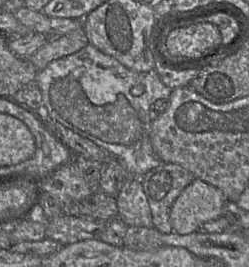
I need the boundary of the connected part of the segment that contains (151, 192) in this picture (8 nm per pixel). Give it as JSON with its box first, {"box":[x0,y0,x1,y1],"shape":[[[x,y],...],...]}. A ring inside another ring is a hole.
{"box":[139,162,196,234],"shape":[[[162,162],[139,178],[151,210],[153,226],[162,234],[172,233],[171,208],[196,177],[178,164]]]}

